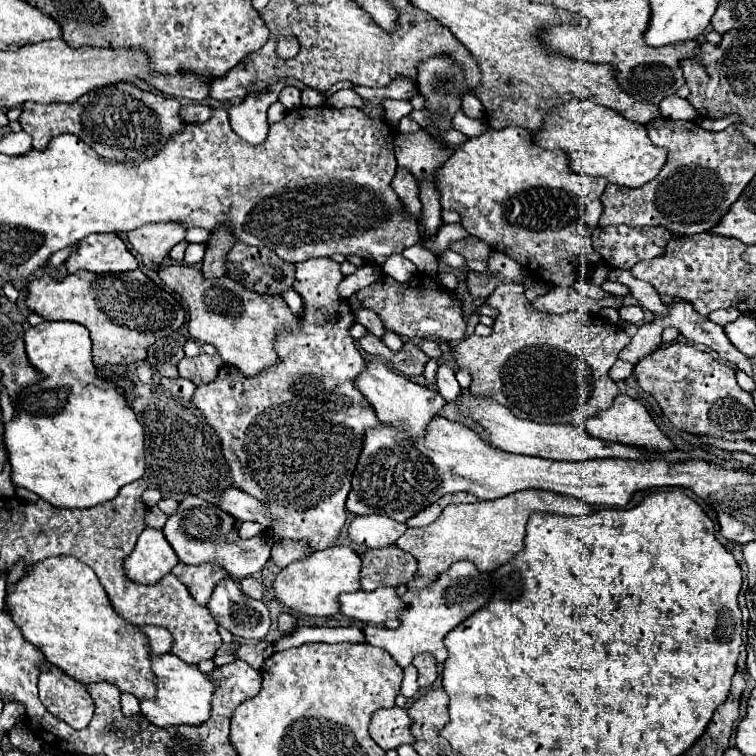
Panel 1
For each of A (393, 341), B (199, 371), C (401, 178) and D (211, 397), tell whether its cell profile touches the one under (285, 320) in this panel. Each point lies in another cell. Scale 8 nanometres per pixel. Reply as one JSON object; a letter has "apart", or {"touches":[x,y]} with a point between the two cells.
{"A":"apart","B":{"touches":[220,358]},"C":"apart","D":{"touches":[274,349]}}

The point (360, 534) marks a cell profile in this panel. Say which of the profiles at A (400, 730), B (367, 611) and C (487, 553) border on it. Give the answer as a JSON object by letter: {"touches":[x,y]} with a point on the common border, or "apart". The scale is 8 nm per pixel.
{"A":"apart","B":"apart","C":{"touches":[401,535]}}

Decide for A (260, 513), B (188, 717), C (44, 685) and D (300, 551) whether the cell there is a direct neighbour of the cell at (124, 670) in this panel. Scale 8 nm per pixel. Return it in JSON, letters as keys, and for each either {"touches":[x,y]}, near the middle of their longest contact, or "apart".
{"A":"apart","B":{"touches":[155,683]},"C":{"touches":[66,673]},"D":"apart"}

